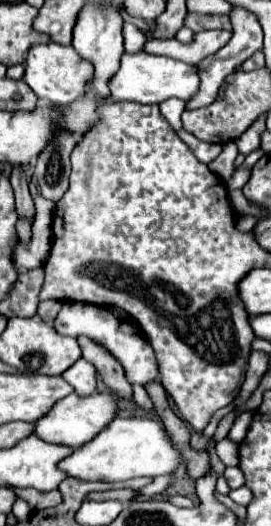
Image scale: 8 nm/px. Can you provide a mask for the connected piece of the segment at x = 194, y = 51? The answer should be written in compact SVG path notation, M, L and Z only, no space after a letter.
M204 30L194 34L194 40L190 44L184 44L180 40L148 40L146 42L146 52L150 54L164 54L174 60L198 64L206 56L218 52L228 40L232 32L228 30Z

